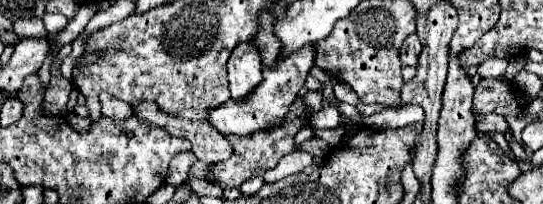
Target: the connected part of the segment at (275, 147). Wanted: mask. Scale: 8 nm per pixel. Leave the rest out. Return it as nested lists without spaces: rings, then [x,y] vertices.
[[[298,96],[294,100],[294,104],[290,106],[282,124],[276,124],[276,126],[268,128],[266,132],[260,130],[260,132],[254,132],[248,136],[226,136],[226,140],[234,148],[234,154],[224,162],[210,164],[210,176],[218,182],[220,188],[240,188],[242,182],[246,182],[246,180],[250,180],[250,176],[254,176],[254,172],[272,170],[282,156],[294,152],[294,136],[298,134],[300,128],[308,126],[310,118],[312,118],[312,110],[304,104],[304,98]]]

